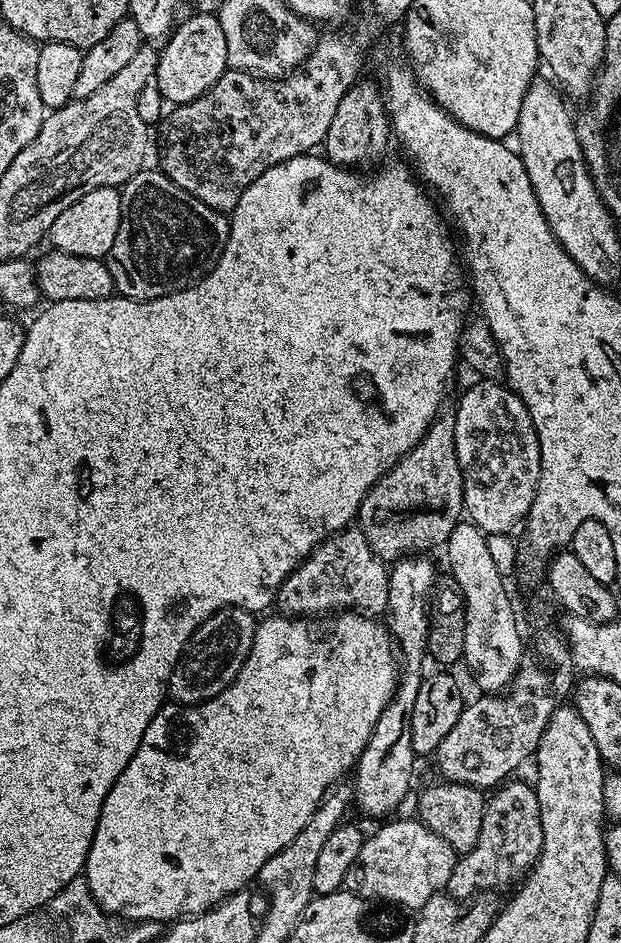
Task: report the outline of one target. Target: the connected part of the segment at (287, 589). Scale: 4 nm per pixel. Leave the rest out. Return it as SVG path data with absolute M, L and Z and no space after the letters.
M349 526L320 543L288 575L286 582L276 590L274 604L283 615L297 618L320 618L345 610L380 614L376 612L383 613L388 606L388 573L385 561L370 550L366 534L359 526Z

